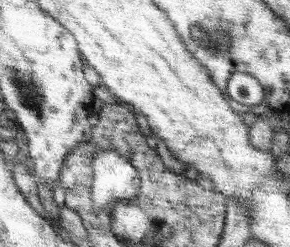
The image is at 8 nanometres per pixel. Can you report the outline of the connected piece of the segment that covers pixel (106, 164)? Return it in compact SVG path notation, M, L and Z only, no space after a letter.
M96 151L93 154L93 172L94 209L103 209L109 203L133 198L140 193L140 173L125 156L111 151Z

